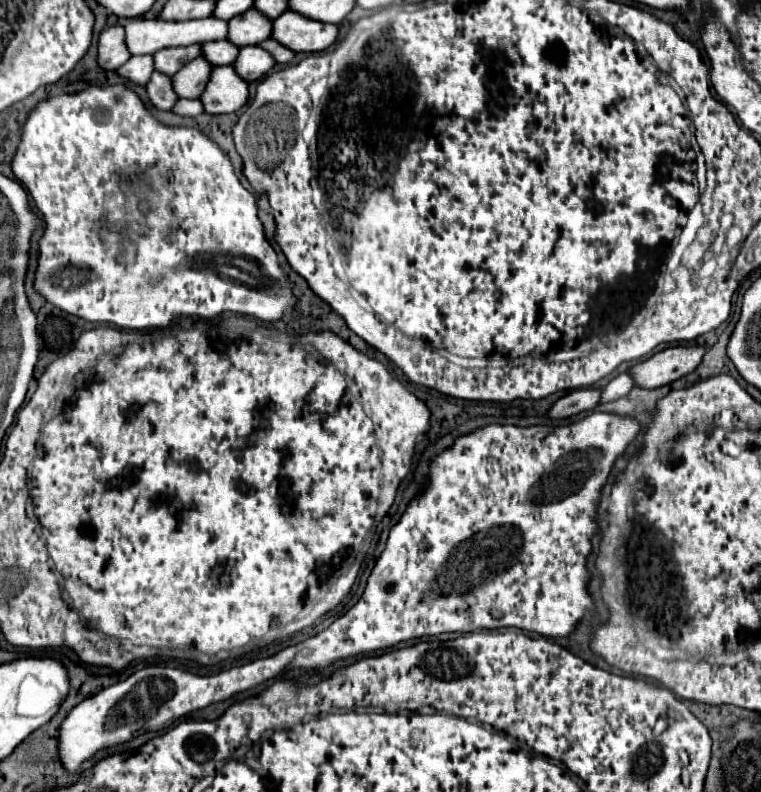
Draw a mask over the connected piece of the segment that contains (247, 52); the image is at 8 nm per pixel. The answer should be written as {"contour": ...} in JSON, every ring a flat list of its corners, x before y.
{"contour":[[259,46,241,48,239,56,233,62,233,68,237,70,237,74,247,82,263,78,273,66,275,66,275,60,271,58,271,54]]}

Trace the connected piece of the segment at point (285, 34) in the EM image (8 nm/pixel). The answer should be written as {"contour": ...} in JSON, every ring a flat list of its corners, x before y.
{"contour":[[285,12,273,20,273,40,293,52,321,52,337,40,337,24,321,24,297,12]]}

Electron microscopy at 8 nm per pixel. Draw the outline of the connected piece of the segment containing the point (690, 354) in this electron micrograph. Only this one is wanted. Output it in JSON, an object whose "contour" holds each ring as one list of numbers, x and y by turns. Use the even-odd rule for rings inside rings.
{"contour":[[675,346,665,348,647,360,629,368,635,386,639,388,659,388,667,386,681,376,693,372,701,362,705,350,701,346]]}

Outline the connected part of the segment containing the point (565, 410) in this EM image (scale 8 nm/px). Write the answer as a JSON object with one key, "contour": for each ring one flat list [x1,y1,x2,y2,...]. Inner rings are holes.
{"contour":[[583,388,583,390,571,390,565,396,561,396,547,412,551,420,565,420,569,416,575,416,579,412,593,410,599,404,601,390]]}

